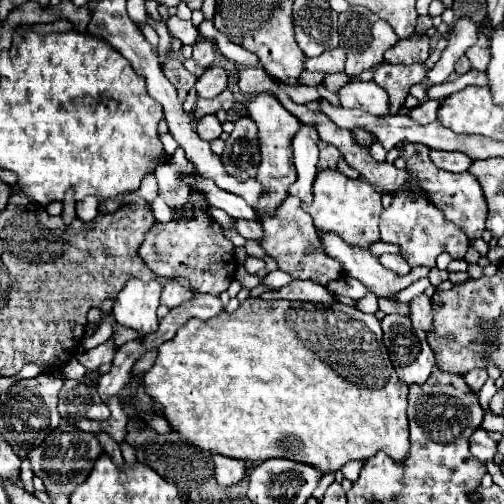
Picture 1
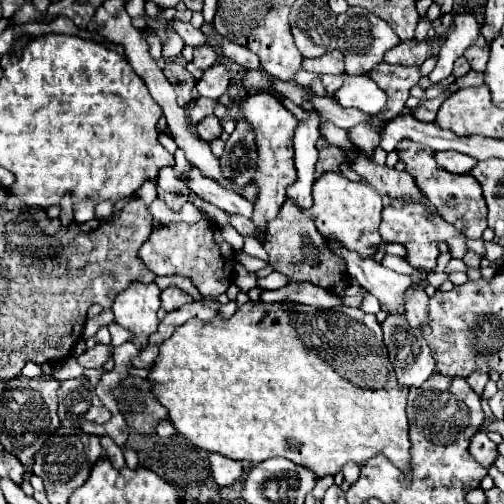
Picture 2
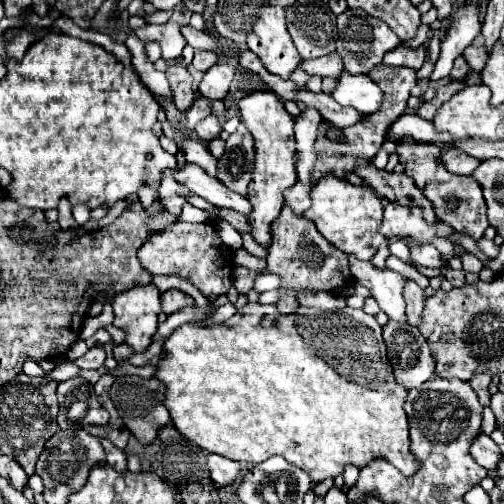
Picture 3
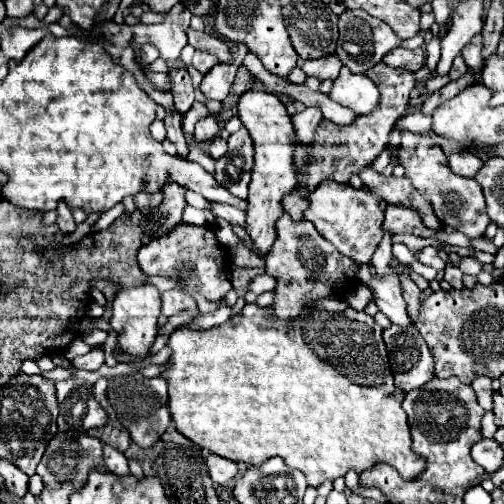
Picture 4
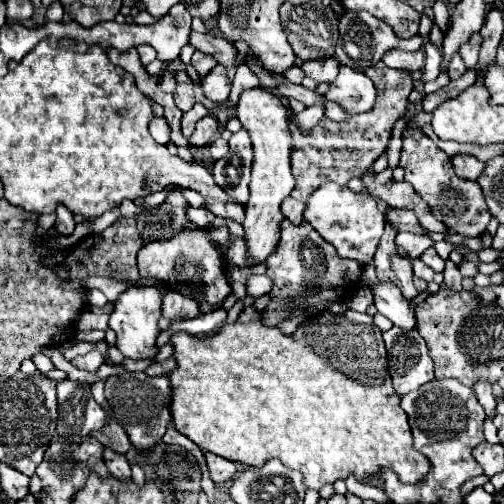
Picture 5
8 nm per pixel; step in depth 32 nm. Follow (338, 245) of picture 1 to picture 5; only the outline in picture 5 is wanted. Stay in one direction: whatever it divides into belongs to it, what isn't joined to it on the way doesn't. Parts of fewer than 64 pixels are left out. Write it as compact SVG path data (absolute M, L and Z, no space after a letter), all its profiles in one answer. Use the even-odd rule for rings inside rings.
M380 284L374 286L372 290L374 290L374 306L378 308L380 314L390 318L402 330L416 328L416 316L412 306L394 284Z

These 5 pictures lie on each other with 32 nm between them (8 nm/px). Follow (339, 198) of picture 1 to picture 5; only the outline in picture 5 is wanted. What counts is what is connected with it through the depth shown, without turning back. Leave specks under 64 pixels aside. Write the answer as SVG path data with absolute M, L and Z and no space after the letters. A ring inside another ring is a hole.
M322 184L306 202L304 222L312 224L312 228L330 242L338 256L358 260L360 264L368 264L374 258L378 248L378 240L386 226L386 216L378 210L376 198L370 192L352 192L350 188L340 188L338 184Z

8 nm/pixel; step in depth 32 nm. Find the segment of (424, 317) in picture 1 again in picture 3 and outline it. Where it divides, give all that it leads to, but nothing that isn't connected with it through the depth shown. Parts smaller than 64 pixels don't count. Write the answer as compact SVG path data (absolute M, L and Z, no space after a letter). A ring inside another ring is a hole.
M406 282L406 288L404 288L404 298L406 298L406 316L408 316L408 322L412 326L418 326L420 322L420 316L422 316L422 308L424 308L424 290L416 284L416 282Z

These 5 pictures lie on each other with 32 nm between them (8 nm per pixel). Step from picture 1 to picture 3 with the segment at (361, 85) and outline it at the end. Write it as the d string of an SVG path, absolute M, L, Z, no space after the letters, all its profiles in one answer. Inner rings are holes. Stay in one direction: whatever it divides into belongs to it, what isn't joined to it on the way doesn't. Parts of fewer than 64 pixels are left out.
M342 70L338 84L330 96L342 106L350 106L364 116L376 112L382 104L380 88L366 74L352 76L348 70Z

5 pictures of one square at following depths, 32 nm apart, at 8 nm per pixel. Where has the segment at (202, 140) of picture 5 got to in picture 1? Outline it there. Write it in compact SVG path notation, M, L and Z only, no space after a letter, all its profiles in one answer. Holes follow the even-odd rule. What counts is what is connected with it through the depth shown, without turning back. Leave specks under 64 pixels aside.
M212 114L212 116L204 116L200 122L198 122L198 136L206 142L212 142L216 138L220 138L222 134L222 124L218 122L218 118Z

